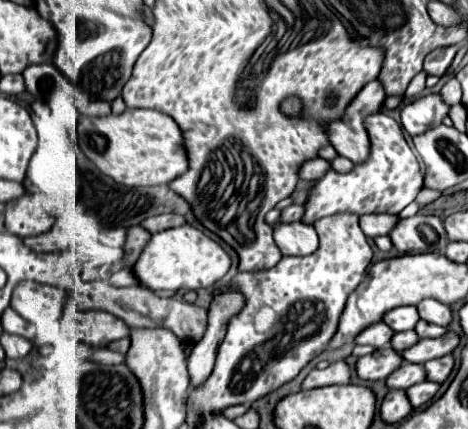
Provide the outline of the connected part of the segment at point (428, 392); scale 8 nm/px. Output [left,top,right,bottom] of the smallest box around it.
[407,381,439,409]

